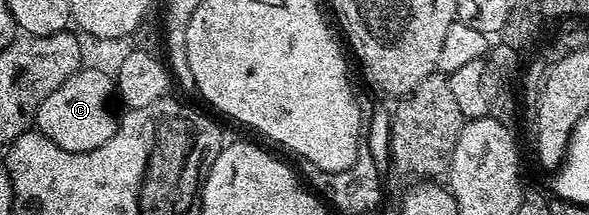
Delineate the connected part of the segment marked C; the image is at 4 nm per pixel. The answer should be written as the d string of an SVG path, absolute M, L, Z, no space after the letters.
M83 66L63 84L56 86L56 90L52 90L44 102L40 102L36 117L37 131L52 138L56 146L64 146L64 150L96 150L96 146L104 146L104 142L108 142L108 138L112 138L118 128L116 112L114 116L110 109L110 99L113 101L115 96L116 84L108 74Z

